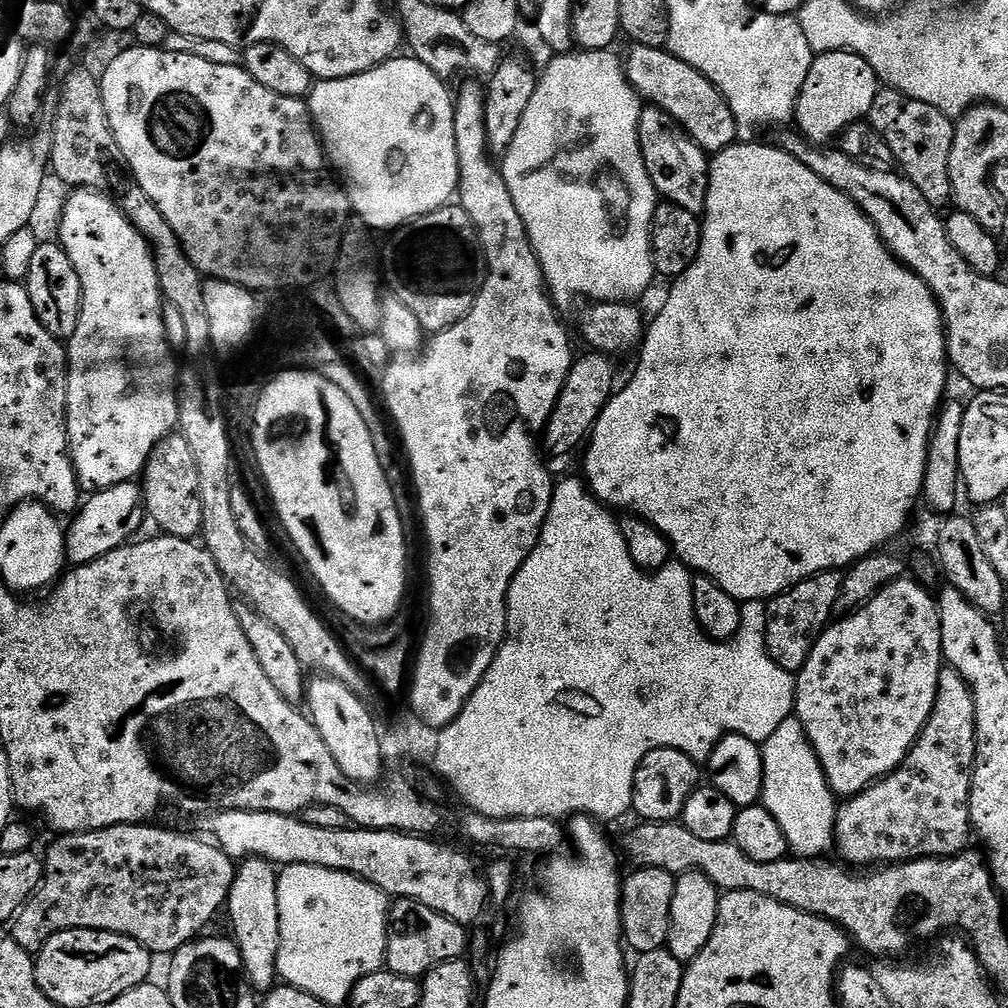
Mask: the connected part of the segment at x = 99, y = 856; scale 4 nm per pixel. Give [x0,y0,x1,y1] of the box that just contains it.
[10,822,238,954]

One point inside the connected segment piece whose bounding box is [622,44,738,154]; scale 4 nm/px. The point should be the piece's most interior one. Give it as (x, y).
(684, 94)

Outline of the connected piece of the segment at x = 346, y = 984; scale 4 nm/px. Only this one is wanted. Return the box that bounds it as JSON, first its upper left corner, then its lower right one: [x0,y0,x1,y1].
[276,864,390,1006]

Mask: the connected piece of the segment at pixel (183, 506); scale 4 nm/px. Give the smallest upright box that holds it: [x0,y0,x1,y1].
[142,434,202,540]

